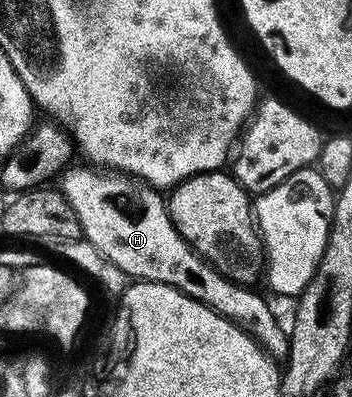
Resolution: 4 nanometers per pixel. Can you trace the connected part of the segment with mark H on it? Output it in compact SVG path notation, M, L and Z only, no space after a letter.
M71 164L62 171L61 193L79 221L82 237L105 256L128 279L160 282L177 288L185 296L204 302L210 310L240 326L272 359L288 356L288 331L279 327L271 306L250 285L232 282L211 265L177 232L164 195L126 174L108 172L90 164Z

